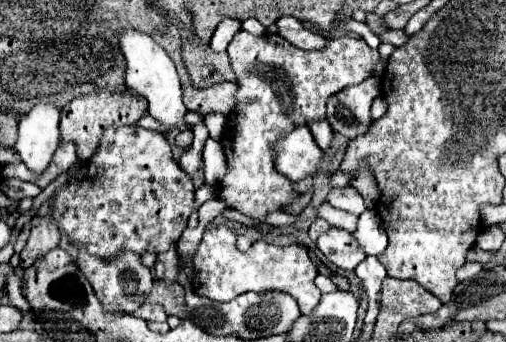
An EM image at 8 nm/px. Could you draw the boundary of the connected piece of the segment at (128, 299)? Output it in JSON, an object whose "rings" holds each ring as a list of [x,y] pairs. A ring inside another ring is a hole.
{"rings":[[[85,246],[77,248],[77,258],[75,264],[79,266],[79,270],[85,274],[85,278],[89,280],[89,284],[93,286],[97,298],[101,300],[103,308],[109,312],[121,312],[121,314],[129,314],[133,310],[137,310],[143,302],[143,296],[147,296],[151,292],[153,286],[153,276],[151,270],[147,266],[143,266],[141,262],[141,254],[131,252],[131,250],[123,250],[119,256],[105,260],[99,258],[95,254],[89,254],[85,250]]]}

